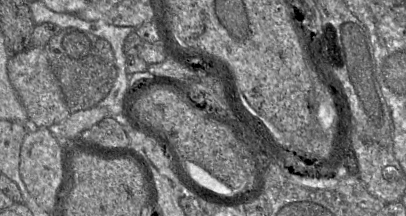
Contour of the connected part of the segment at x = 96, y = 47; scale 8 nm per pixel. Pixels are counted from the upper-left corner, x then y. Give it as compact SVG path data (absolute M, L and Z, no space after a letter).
M66 28L53 36L44 49L70 113L97 106L110 92L117 76L117 68L113 51L106 40L86 31Z

